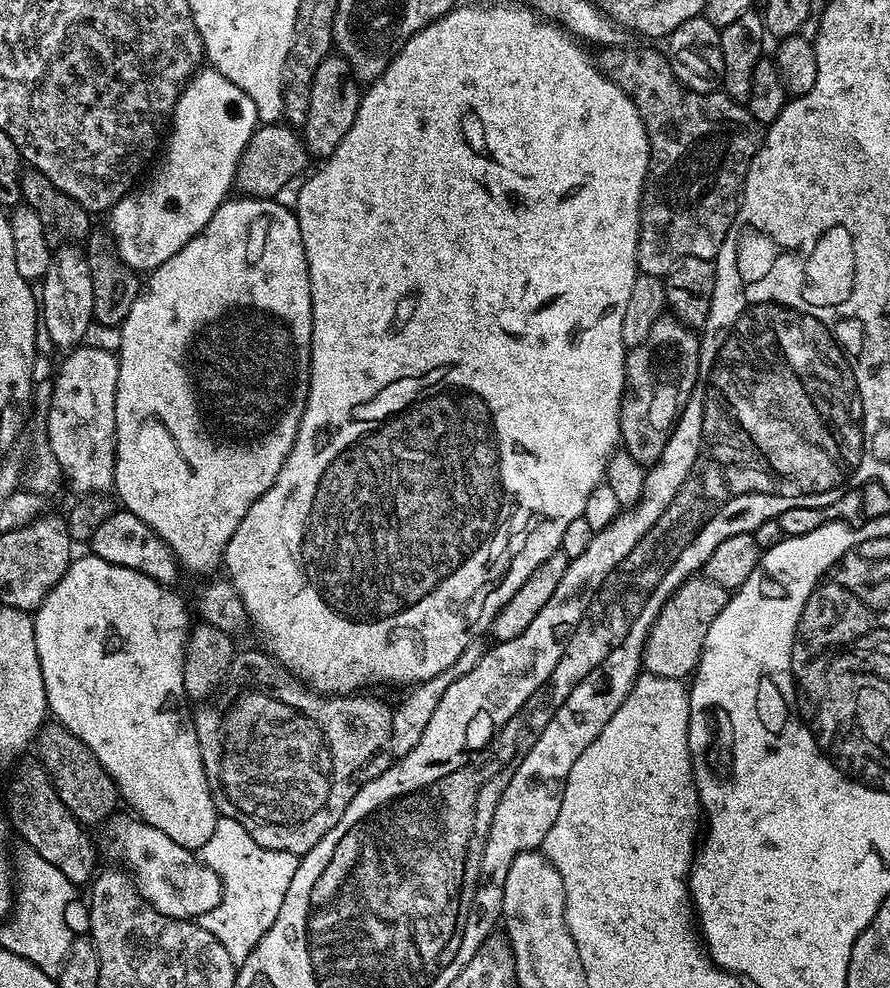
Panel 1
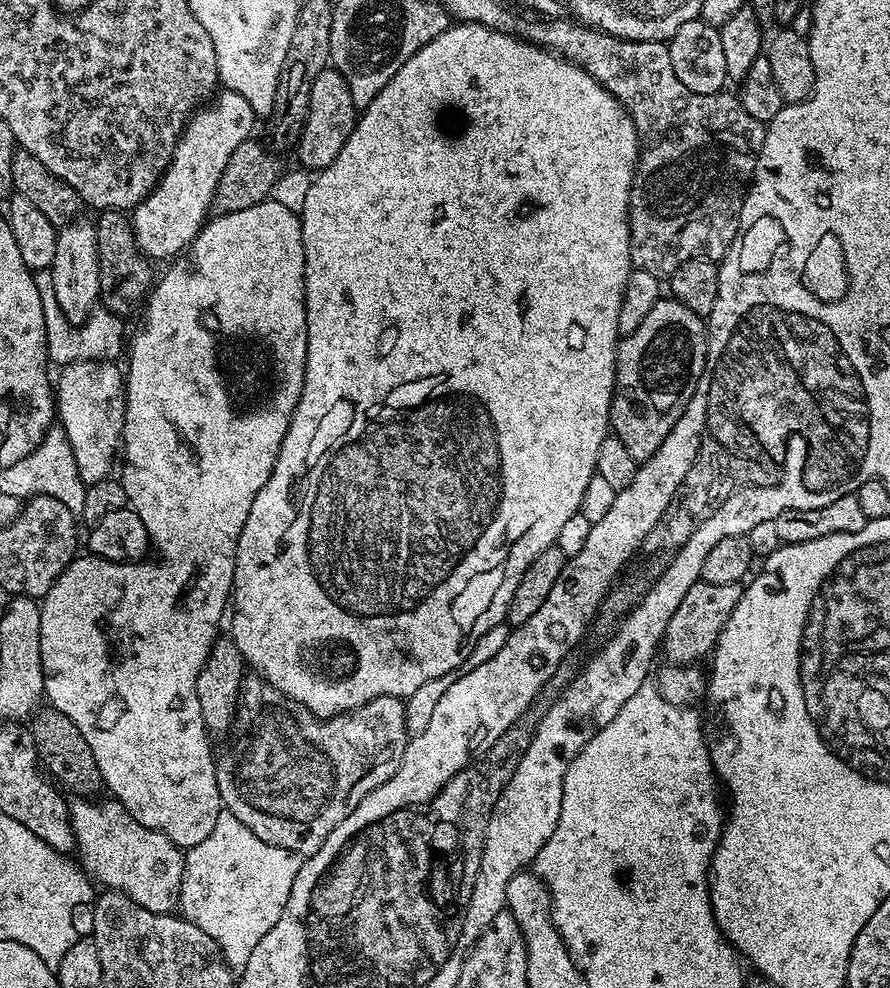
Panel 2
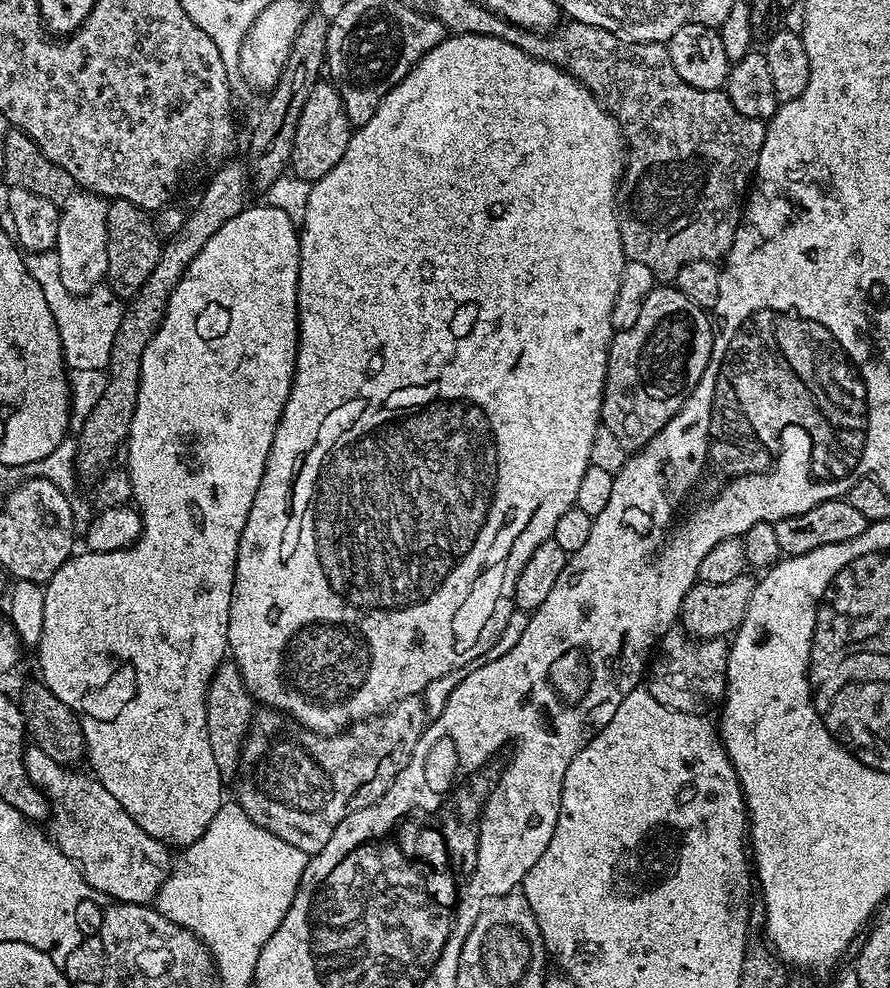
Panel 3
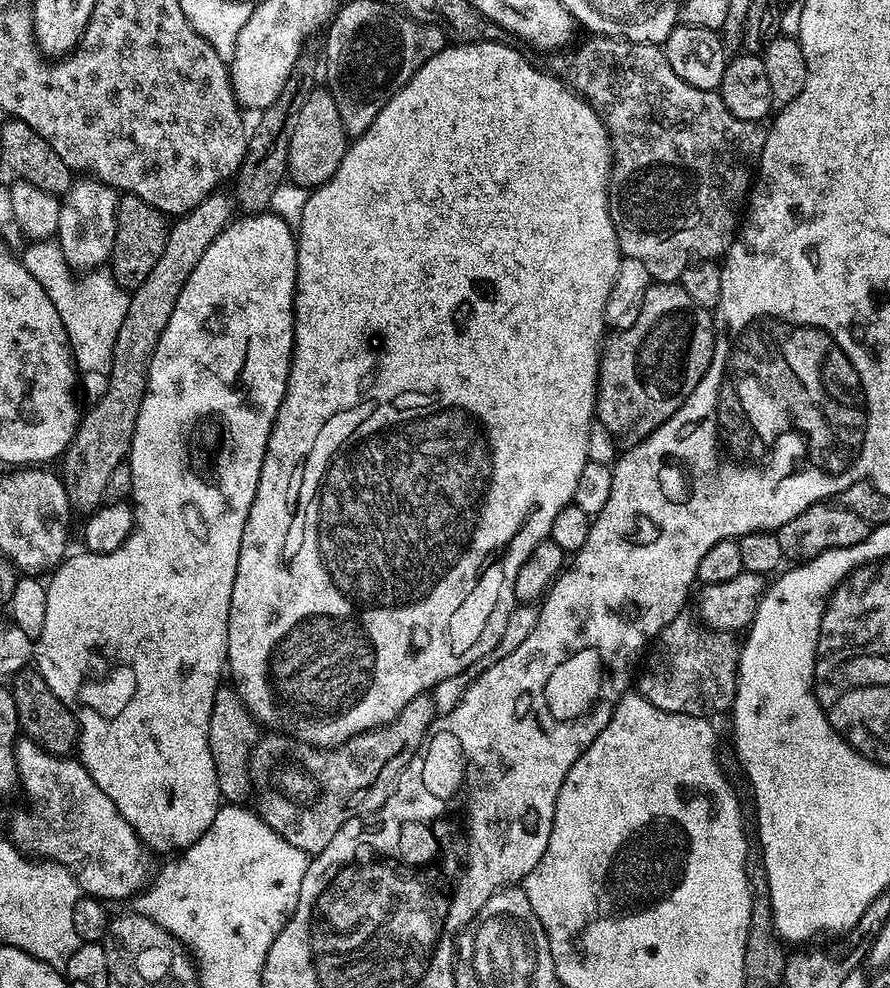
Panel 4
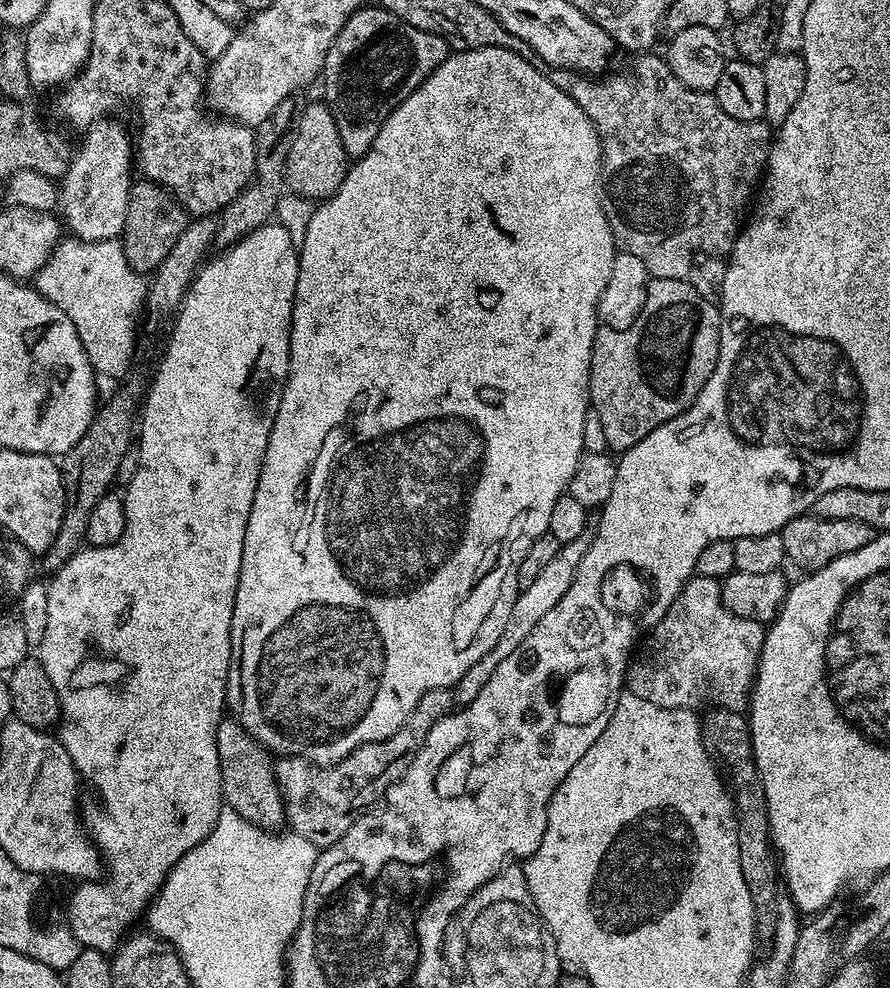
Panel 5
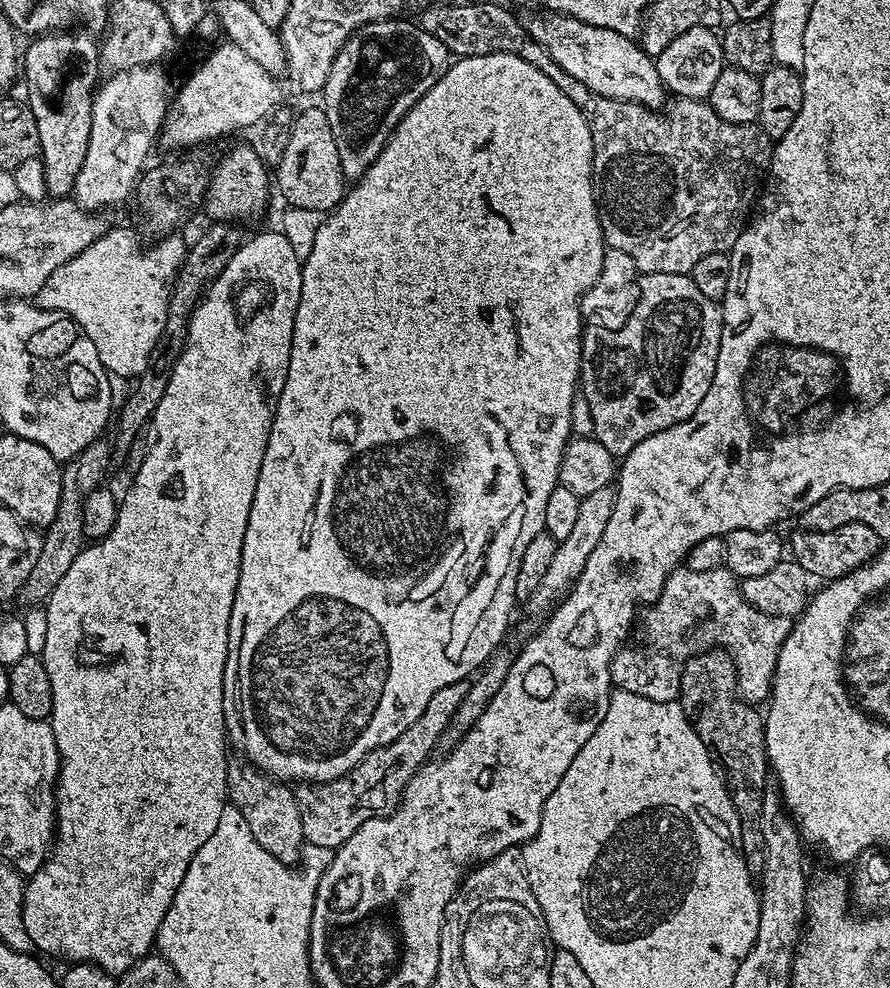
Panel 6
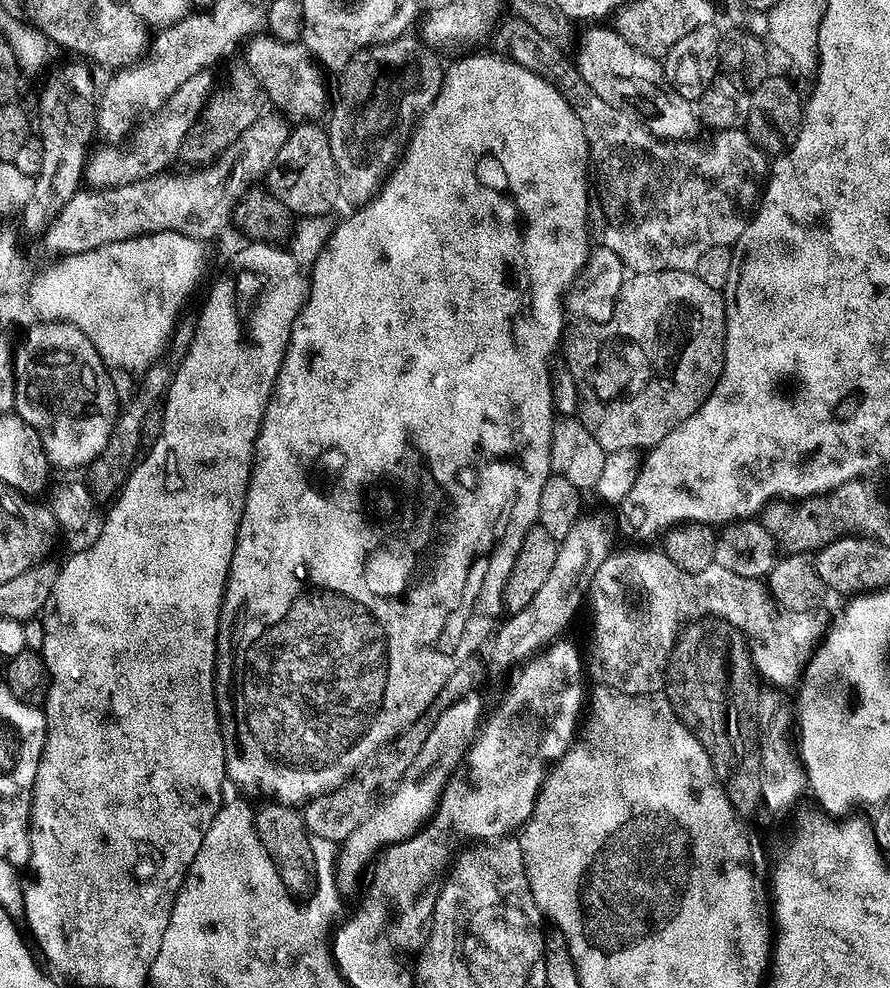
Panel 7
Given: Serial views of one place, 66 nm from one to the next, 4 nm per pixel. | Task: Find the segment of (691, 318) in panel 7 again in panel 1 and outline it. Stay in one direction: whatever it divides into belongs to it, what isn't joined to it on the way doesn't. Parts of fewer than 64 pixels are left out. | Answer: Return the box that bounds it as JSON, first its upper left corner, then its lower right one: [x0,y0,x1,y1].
[620,314,700,466]

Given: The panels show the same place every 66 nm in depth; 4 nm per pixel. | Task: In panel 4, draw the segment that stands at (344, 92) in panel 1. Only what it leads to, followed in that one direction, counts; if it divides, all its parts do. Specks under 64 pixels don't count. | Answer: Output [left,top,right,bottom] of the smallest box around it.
[287,90,350,190]

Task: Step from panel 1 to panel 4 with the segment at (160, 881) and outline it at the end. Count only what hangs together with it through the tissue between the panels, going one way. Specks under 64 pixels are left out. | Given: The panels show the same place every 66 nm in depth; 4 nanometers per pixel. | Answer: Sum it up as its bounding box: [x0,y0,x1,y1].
[6,738,149,902]

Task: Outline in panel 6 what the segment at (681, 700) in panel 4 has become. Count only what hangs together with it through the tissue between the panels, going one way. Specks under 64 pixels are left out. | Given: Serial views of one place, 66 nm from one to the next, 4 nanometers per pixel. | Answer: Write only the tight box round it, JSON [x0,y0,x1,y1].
[612,566,793,706]

